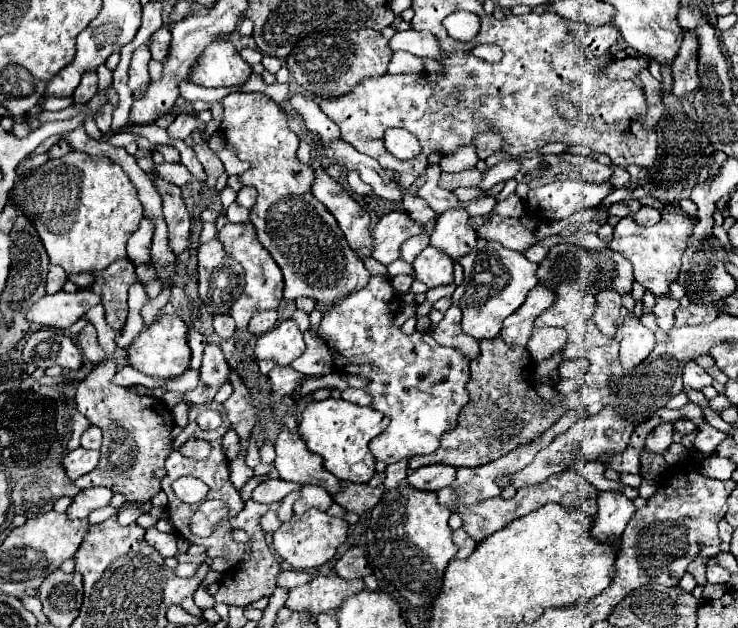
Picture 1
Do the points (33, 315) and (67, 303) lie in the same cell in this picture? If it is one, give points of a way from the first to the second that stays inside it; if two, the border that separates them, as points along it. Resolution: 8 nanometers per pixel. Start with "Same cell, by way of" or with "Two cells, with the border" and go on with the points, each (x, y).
Same cell, by way of (51, 310)

